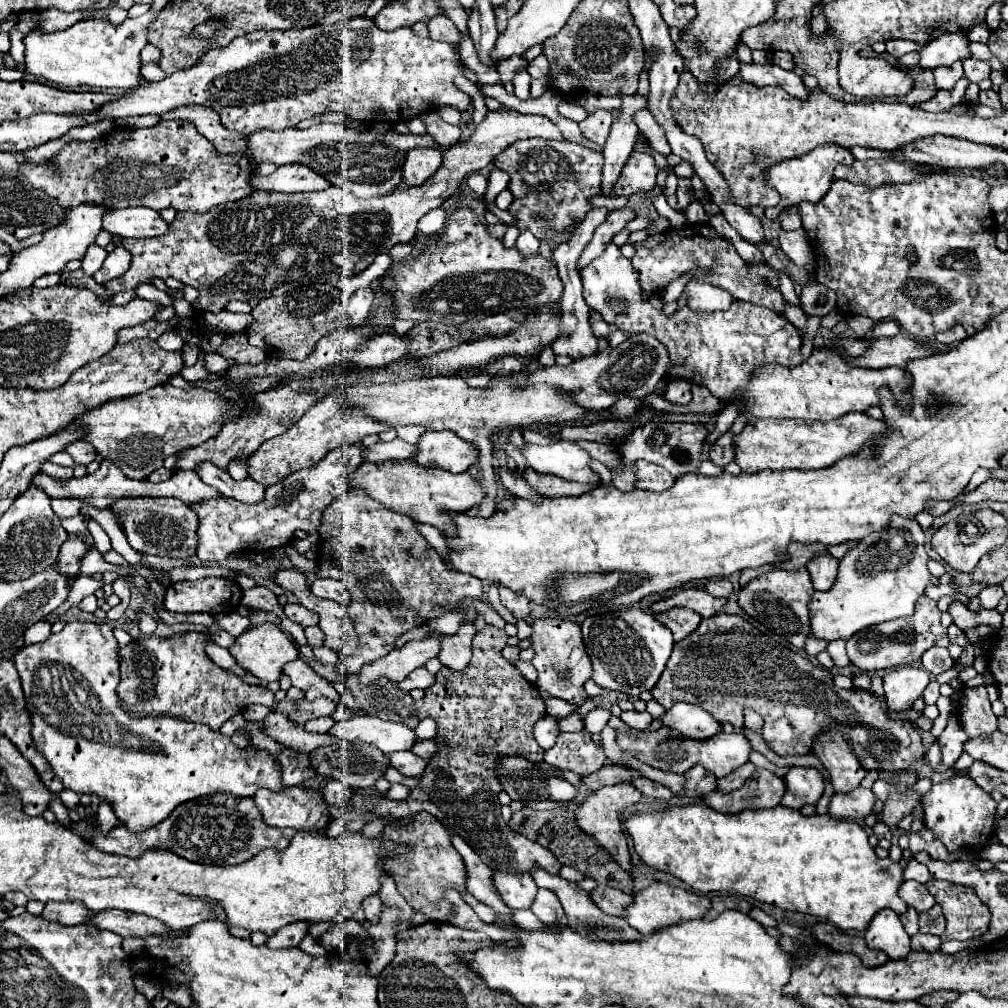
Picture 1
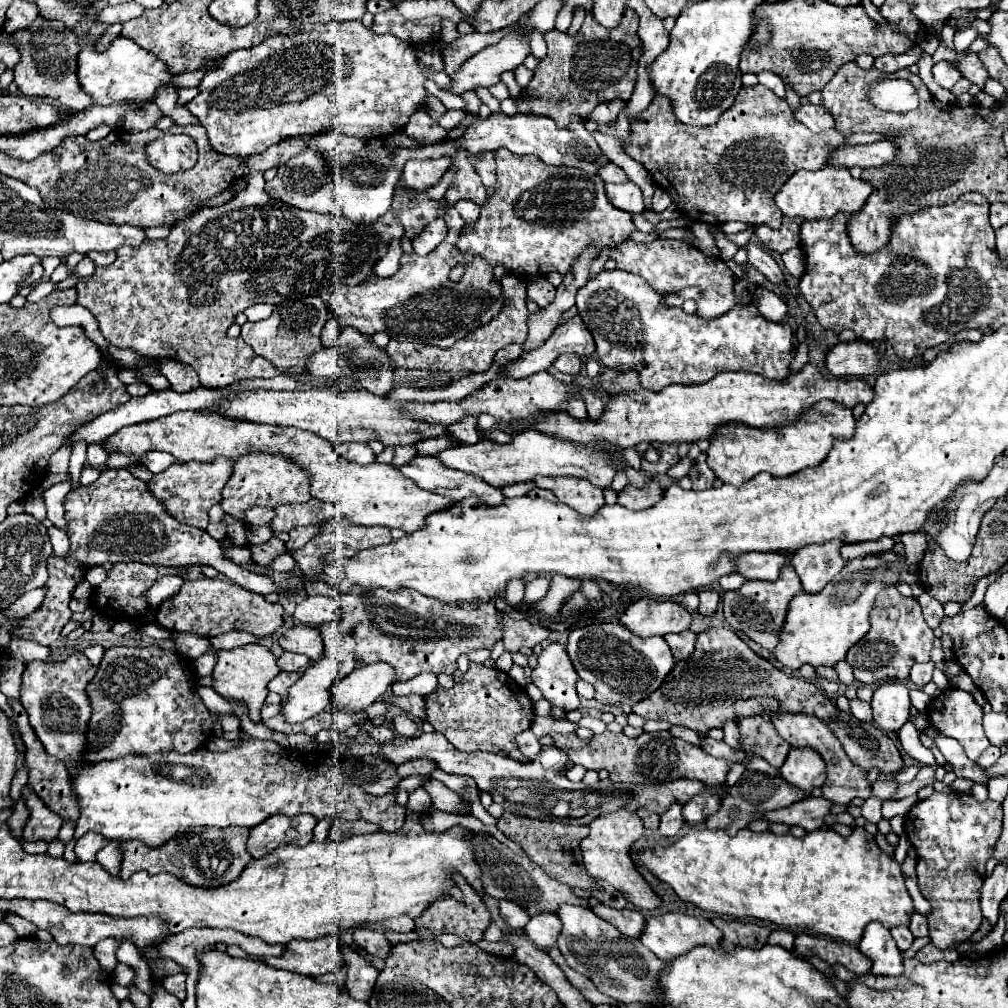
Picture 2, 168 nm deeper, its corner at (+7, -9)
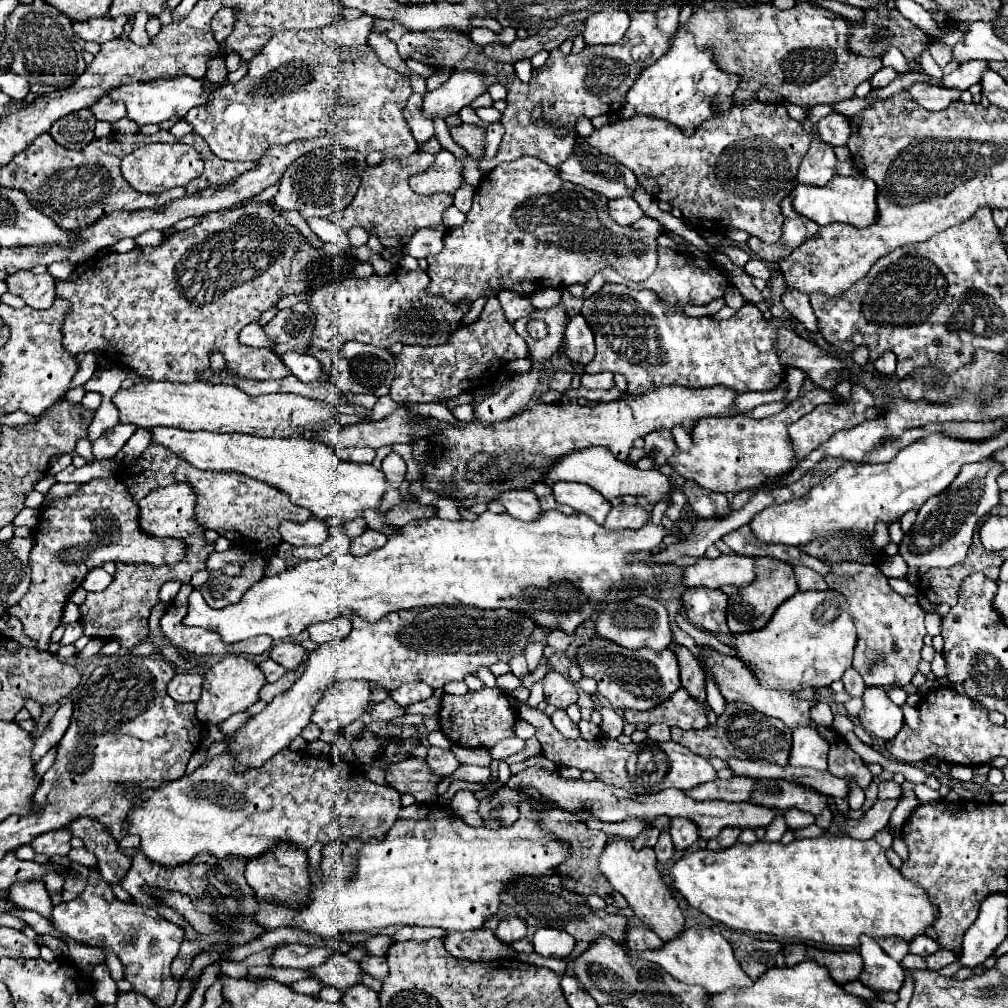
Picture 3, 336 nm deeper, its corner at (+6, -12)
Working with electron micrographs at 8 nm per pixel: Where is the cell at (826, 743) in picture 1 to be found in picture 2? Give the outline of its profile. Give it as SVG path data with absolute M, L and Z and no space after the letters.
M766 710L766 714L770 716L770 720L774 722L778 734L790 742L792 746L800 748L800 746L808 746L814 748L816 752L822 754L826 768L828 768L828 776L826 782L822 784L822 794L826 800L836 802L836 804L850 804L852 798L868 798L870 796L870 782L866 778L866 770L858 768L856 764L852 764L852 760L846 756L840 740L834 736L834 732L828 728L828 724L824 724L822 720L808 716L808 714L790 714L790 712L770 712Z

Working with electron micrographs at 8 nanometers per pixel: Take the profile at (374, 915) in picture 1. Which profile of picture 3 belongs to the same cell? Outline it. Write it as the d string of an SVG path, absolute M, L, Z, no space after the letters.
M367 955L363 961L361 961L361 969L377 979L383 979L387 973L389 973L389 967L387 967L387 957L385 955Z

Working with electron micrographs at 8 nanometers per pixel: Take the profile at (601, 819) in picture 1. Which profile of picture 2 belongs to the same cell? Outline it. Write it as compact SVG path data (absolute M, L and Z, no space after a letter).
M618 810L618 812L596 818L594 822L588 824L588 828L590 828L590 836L586 840L582 840L582 856L584 856L586 872L592 878L610 882L636 908L642 908L642 910L660 908L662 898L658 894L654 894L654 890L646 884L646 880L640 876L640 872L636 870L636 866L630 858L632 844L644 836L644 826L642 826L642 820L638 818L638 814L628 812L628 810Z

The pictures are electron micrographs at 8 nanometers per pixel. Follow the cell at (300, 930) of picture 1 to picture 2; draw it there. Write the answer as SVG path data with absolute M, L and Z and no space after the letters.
M324 936L318 940L292 940L280 958L266 958L268 966L282 968L302 976L322 976L328 972L338 974L344 966L338 952L338 938Z

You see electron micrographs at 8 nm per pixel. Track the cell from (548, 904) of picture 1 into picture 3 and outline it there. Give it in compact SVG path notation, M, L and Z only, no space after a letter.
M541 927L533 935L533 947L535 947L535 953L539 953L543 957L559 957L561 959L573 951L575 939L571 935L567 935L567 931Z

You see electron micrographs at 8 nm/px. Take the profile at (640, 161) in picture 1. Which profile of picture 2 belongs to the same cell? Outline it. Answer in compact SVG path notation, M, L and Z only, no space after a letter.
M634 182L606 184L606 194L618 210L624 210L624 212L630 212L630 214L642 214L644 212L642 190Z

